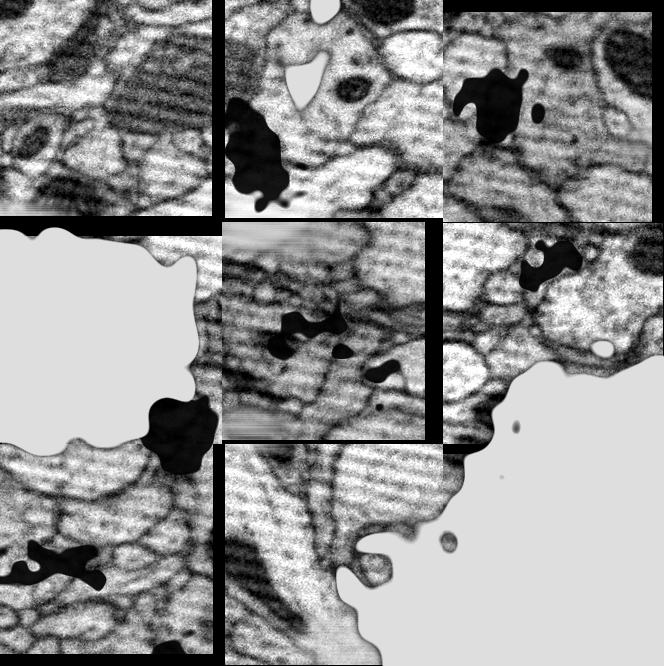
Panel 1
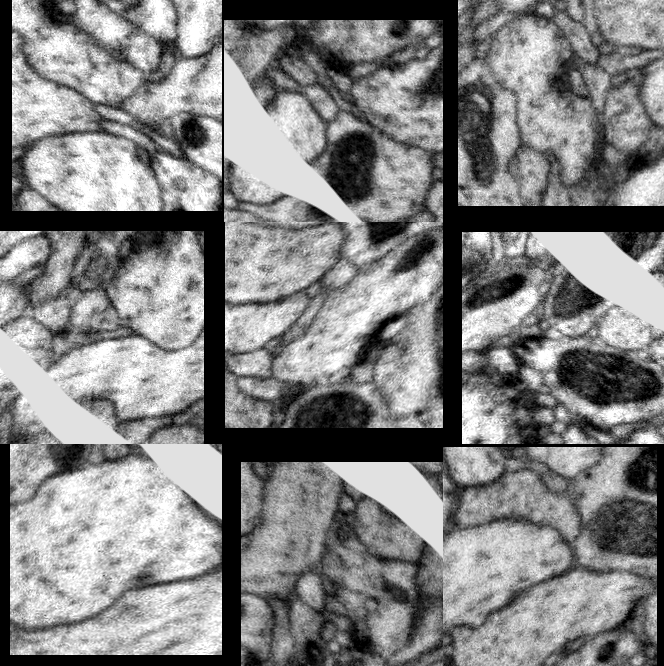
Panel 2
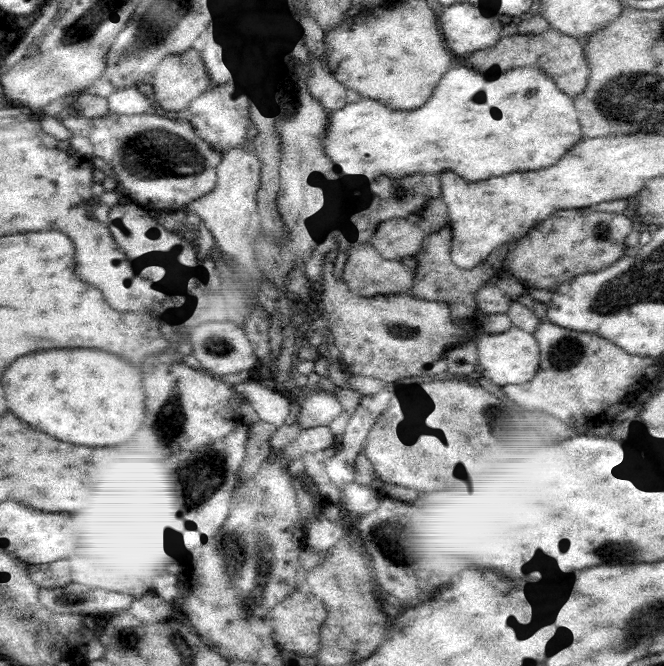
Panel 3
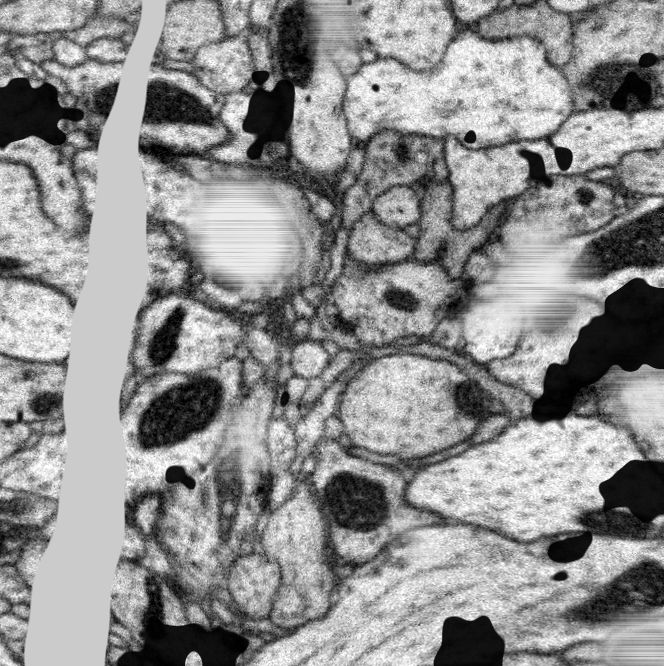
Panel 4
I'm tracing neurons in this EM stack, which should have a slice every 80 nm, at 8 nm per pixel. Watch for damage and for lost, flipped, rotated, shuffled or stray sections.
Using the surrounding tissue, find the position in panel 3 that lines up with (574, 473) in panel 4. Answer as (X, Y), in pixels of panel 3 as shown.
(599, 497)

